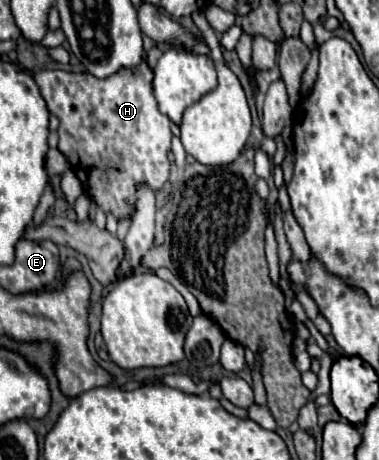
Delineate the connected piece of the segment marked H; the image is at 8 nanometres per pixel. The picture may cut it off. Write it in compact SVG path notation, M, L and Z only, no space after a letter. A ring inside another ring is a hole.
M146 59L136 69L124 69L108 79L96 79L90 73L40 71L34 81L48 111L60 121L58 151L76 171L86 195L118 221L132 219L136 213L136 189L148 185L158 193L170 177L170 119L158 111Z

